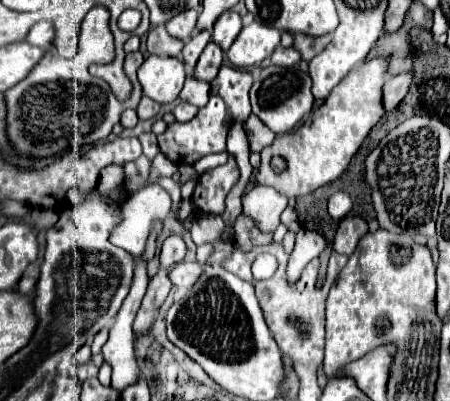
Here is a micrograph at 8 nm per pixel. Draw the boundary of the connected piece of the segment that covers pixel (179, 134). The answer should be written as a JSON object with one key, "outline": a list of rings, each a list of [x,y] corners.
{"outline":[[[223,65],[217,79],[211,83],[211,99],[209,103],[197,111],[195,119],[185,121],[185,123],[169,123],[165,133],[157,135],[159,149],[163,151],[165,157],[169,157],[175,165],[193,165],[201,157],[209,153],[221,153],[225,151],[225,139],[227,131],[233,123],[243,123],[251,115],[251,105],[249,105],[249,89],[253,85],[253,75],[243,69],[235,69],[229,65]]]}

